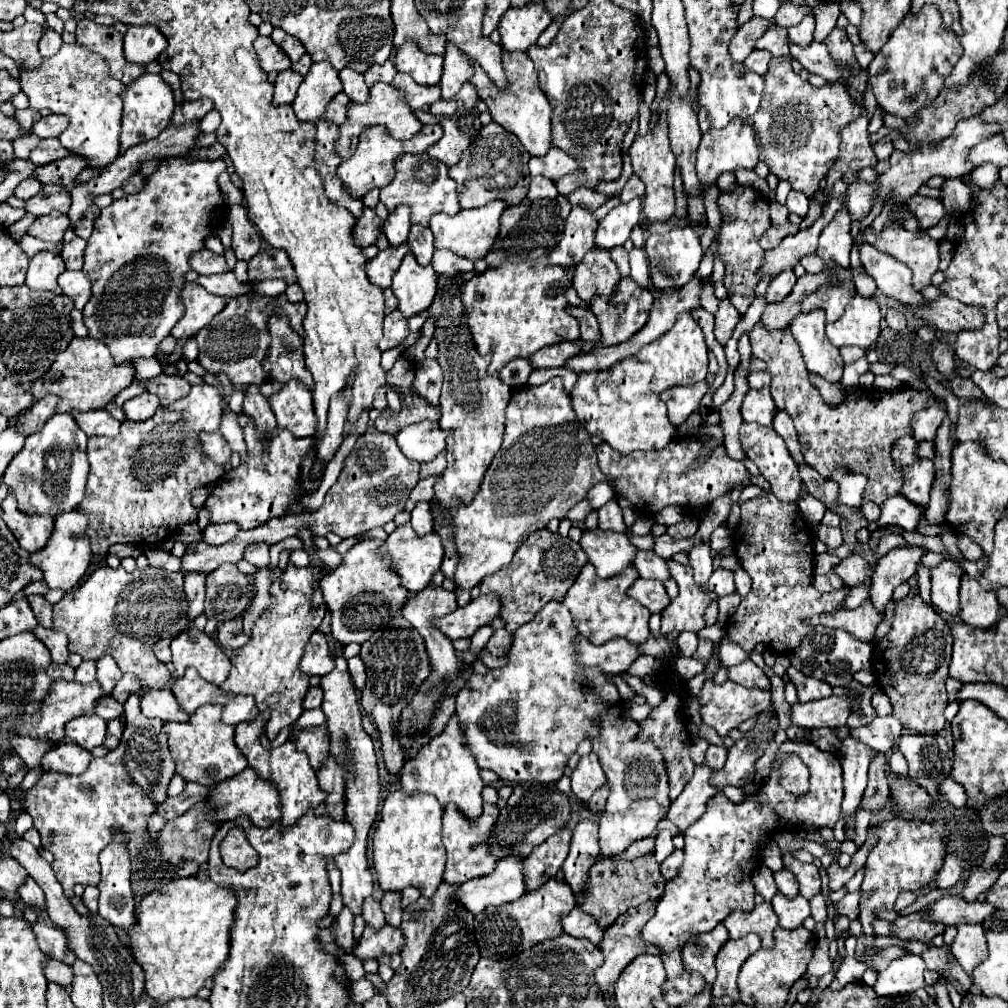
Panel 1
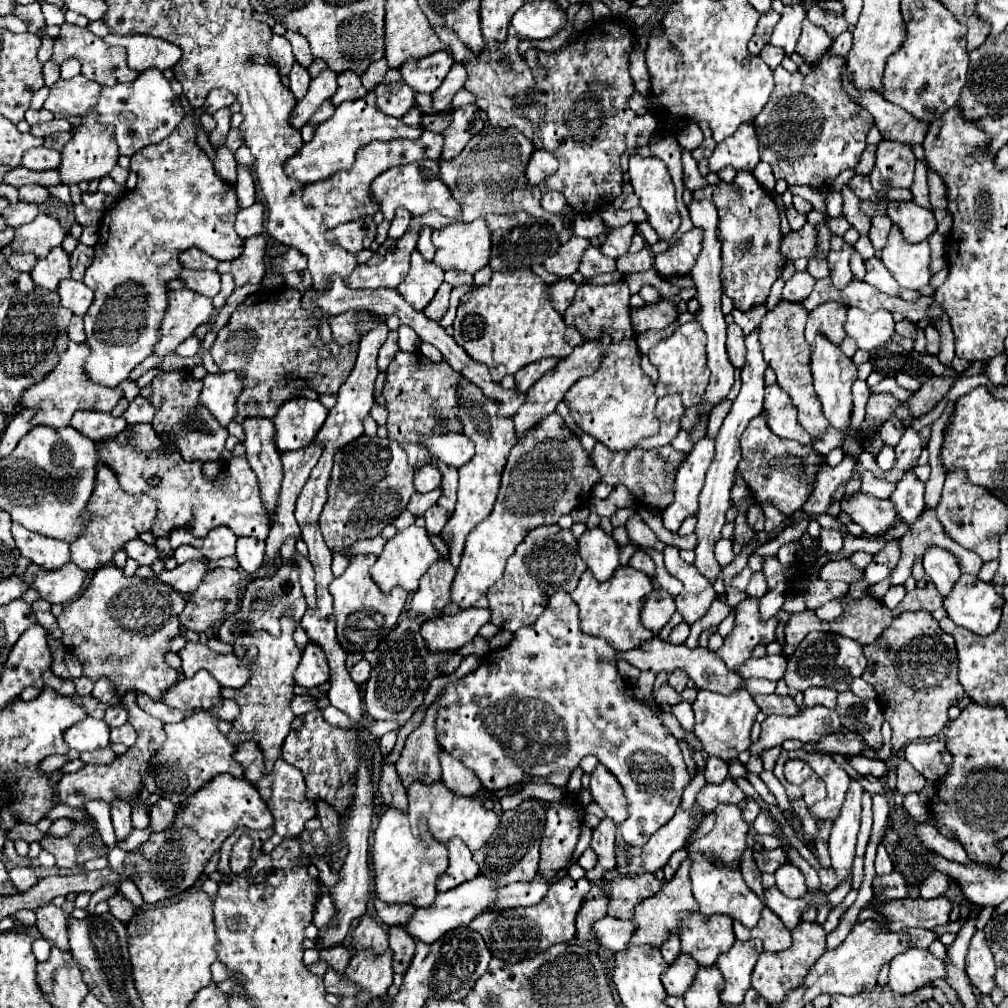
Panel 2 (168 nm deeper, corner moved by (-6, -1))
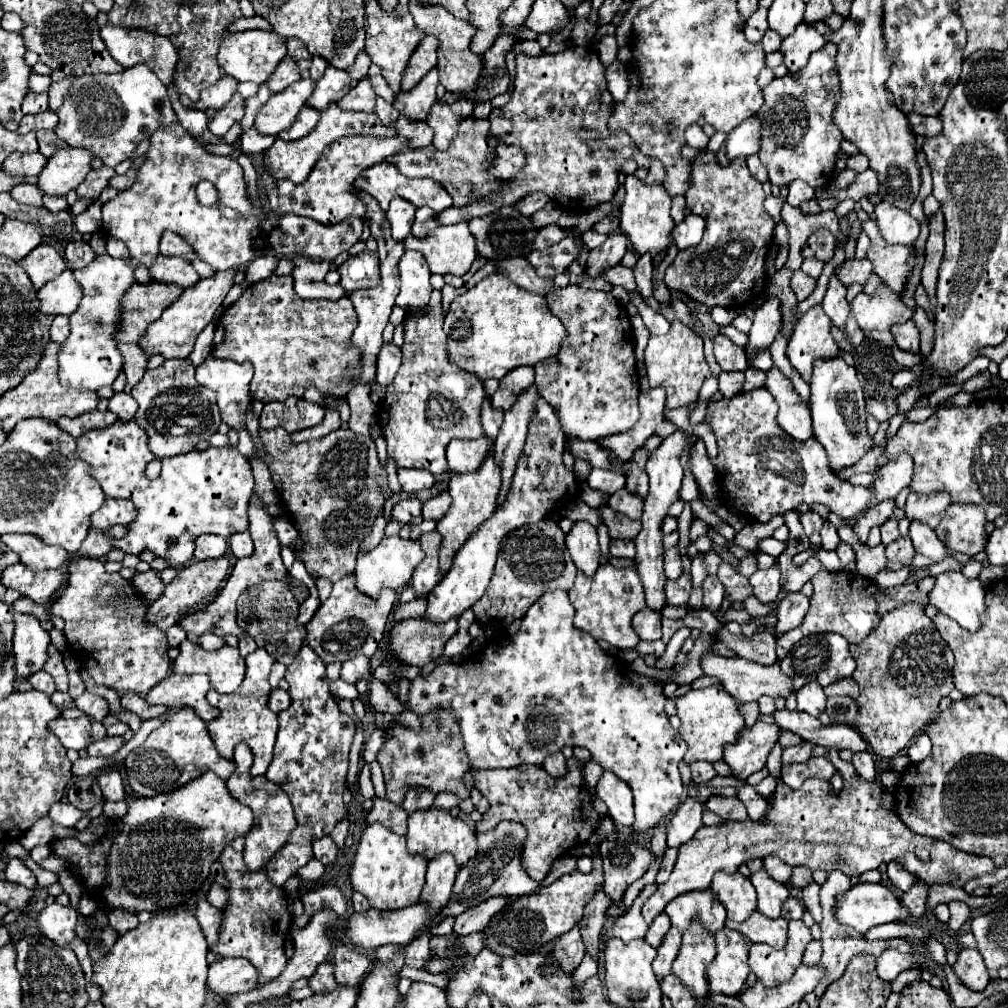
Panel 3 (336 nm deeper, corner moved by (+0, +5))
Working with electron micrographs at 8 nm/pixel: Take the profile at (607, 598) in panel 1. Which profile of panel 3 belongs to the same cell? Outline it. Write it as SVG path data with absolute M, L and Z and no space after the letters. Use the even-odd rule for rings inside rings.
M602 564L594 576L584 576L578 574L576 582L572 586L570 602L576 610L574 616L574 626L588 632L596 640L604 640L614 648L620 650L630 650L634 648L640 638L632 628L632 616L646 606L644 600L644 590L640 576L636 574L634 566L628 568L616 568L612 564Z

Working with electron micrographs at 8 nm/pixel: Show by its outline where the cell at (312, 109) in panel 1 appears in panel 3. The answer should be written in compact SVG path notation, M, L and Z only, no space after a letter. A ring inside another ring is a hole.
M308 78L308 80L298 80L296 84L288 86L278 94L272 94L256 114L254 128L260 134L270 134L270 136L278 136L282 130L288 130L288 126L292 126L292 122L296 120L296 114L310 98L314 86L316 82Z

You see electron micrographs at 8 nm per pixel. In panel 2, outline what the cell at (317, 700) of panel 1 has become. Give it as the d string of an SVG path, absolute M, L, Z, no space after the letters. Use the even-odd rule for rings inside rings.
M302 694L302 696L296 696L290 704L292 712L298 716L298 714L306 714L306 712L312 712L318 708L318 696L310 696L310 694Z

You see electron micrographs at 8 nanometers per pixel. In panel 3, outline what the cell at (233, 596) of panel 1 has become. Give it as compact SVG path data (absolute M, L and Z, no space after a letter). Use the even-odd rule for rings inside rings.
M218 558L218 560L204 560L204 562L190 562L188 566L184 566L178 576L164 588L164 594L148 608L146 612L146 622L158 626L160 630L168 630L170 626L174 626L184 614L188 614L194 606L198 606L202 600L210 600L212 594L216 594L222 584L224 578L228 576L228 558Z

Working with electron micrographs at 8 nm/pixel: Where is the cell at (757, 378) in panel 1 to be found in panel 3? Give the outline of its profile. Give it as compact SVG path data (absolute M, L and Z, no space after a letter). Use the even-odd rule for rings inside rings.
M748 350L746 356L748 356L750 366L754 366L758 370L764 370L764 372L768 372L774 364L772 356L770 356L770 350Z

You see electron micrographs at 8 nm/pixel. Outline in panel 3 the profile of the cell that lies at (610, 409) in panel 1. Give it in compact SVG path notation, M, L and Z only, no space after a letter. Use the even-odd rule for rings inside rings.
M576 284L550 292L546 304L562 320L568 336L556 356L534 366L534 384L538 394L554 408L562 432L580 440L598 440L632 428L640 416L640 378L626 308L612 292L584 290Z

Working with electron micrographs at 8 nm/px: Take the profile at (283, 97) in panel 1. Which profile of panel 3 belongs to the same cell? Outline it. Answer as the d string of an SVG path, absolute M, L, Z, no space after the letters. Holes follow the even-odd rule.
M286 56L286 58L278 64L278 68L272 72L272 76L268 78L266 84L268 84L268 88L270 88L272 94L278 94L278 92L282 92L284 88L288 88L290 84L298 82L298 80L300 80L300 70L298 70L296 62Z

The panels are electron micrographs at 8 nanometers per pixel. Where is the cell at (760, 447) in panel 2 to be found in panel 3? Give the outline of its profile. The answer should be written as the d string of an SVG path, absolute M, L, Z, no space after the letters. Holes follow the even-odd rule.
M766 388L742 392L734 398L722 398L708 402L710 424L716 442L718 456L712 458L716 468L716 484L720 502L740 512L748 520L768 522L780 512L788 512L798 504L824 504L830 512L842 520L860 516L872 502L872 490L852 486L846 480L836 478L828 470L828 458L824 446L814 438L800 442L784 434L776 422L778 404Z

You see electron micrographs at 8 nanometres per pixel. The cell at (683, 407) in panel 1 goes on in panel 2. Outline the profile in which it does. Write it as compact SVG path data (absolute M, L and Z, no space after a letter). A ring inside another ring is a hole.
M680 394L660 398L658 400L658 418L662 420L662 432L658 432L658 436L652 436L650 440L642 440L642 444L638 444L638 448L650 450L650 448L660 448L660 446L670 444L680 430L682 416L684 416L684 404L682 404Z

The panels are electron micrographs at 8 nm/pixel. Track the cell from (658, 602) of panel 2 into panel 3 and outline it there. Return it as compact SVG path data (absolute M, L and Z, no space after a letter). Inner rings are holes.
M644 608L632 618L632 626L640 636L640 640L644 642L660 640L660 612Z

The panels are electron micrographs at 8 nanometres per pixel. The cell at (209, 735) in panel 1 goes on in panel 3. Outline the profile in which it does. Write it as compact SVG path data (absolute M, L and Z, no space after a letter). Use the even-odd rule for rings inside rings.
M180 708L168 714L166 720L144 740L144 744L128 754L124 766L126 766L128 786L132 788L132 792L144 798L176 790L208 770L212 770L222 780L226 780L234 770L234 762L220 758L220 754L216 752L214 742L208 736L206 724L200 722L194 710L188 708Z

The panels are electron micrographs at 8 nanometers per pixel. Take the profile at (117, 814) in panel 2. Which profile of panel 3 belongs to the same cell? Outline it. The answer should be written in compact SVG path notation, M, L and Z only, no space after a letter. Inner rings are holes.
M110 768L108 772L98 774L96 782L102 788L102 794L106 800L124 800L124 784L122 784L122 776L116 768Z

